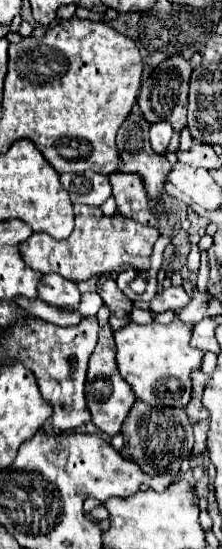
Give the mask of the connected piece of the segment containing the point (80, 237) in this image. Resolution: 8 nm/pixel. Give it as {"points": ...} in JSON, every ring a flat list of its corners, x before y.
{"points":[[75,205,75,229,67,239,53,239,51,235,33,233,29,239,25,239,19,249,23,255,23,261,47,275,47,273,59,273,69,281,87,281,91,277,99,275,111,275,123,265,135,267,139,271,149,269,151,265,151,251,155,241,159,239,157,227,149,227,143,223,137,223,135,219,129,219,125,215,103,215,99,207,89,205]]}

